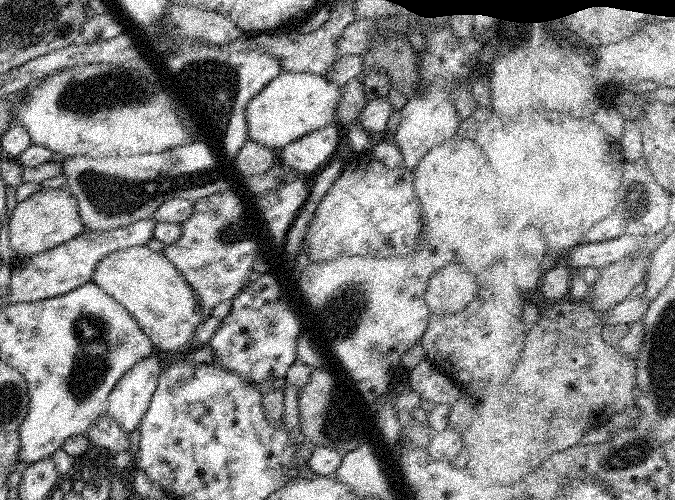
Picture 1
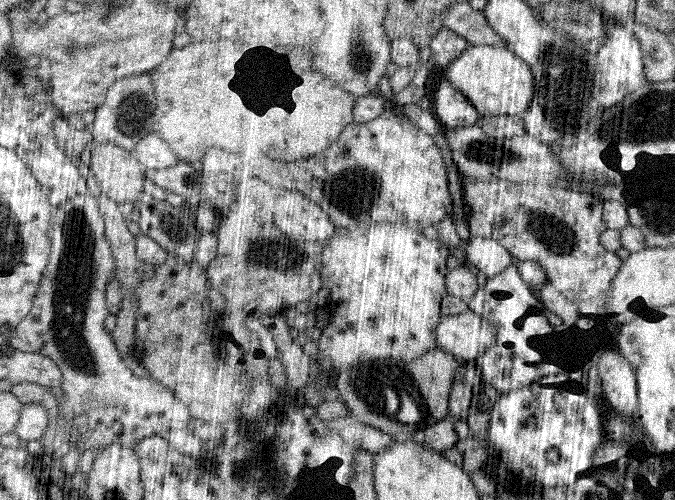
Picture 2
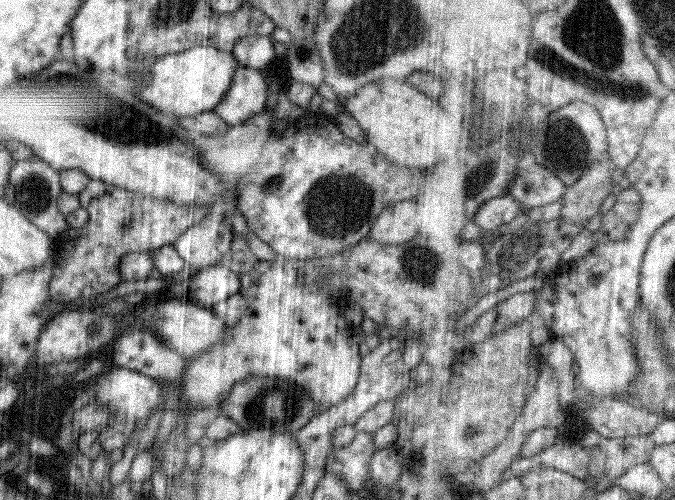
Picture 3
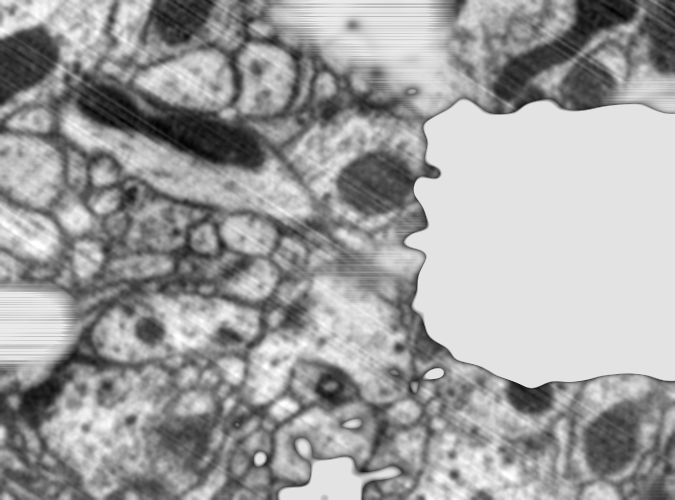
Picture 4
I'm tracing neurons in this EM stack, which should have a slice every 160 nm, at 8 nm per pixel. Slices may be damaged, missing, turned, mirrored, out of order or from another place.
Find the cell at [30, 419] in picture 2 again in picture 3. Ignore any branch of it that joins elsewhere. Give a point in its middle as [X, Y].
[644, 480]

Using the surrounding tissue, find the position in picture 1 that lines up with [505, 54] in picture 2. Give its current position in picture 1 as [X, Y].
[263, 86]

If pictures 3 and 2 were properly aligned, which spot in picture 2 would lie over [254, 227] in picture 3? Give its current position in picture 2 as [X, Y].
[434, 226]

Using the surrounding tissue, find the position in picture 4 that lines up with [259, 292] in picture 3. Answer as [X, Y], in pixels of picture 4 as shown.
[304, 275]

